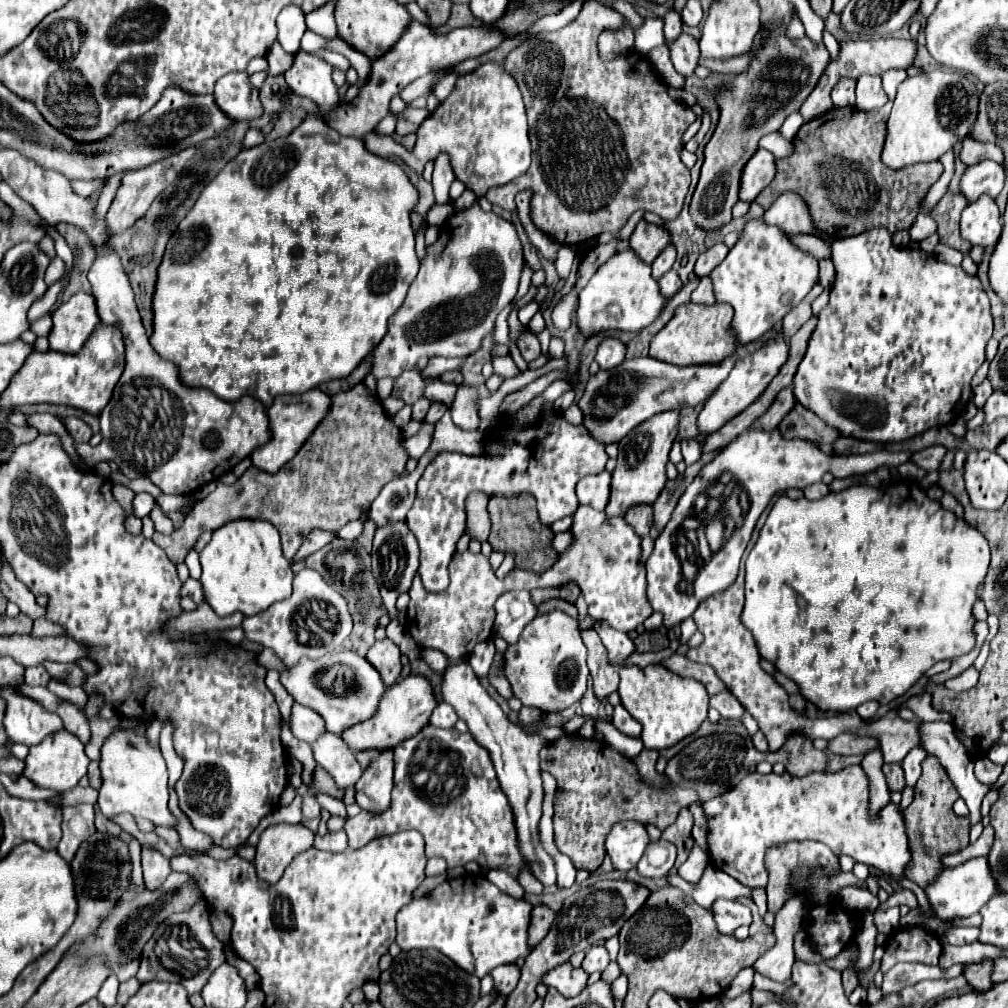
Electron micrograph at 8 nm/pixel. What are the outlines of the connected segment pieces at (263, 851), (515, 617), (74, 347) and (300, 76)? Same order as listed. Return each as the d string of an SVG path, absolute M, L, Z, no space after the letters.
M271 825L267 827L257 843L255 869L259 879L267 883L277 883L285 867L293 861L295 853L311 849L313 831L303 825Z
M507 591L503 593L497 603L497 619L495 631L507 643L517 641L523 627L537 615L537 607L531 601L529 591Z
M75 293L53 313L53 329L49 333L49 349L61 353L77 353L99 323L95 299L91 293Z
M299 51L293 65L283 73L283 77L295 93L311 97L317 103L319 113L327 115L327 111L335 107L335 103L341 103L331 73L333 67L321 61L317 55Z

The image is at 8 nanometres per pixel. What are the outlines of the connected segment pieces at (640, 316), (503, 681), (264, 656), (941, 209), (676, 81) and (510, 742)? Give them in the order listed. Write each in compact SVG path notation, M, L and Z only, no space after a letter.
M627 249L605 261L581 289L575 313L577 327L587 339L601 331L641 331L659 317L663 303L665 299L659 293L657 281L651 277L651 267Z
M495 653L491 669L489 669L489 673L487 673L487 681L489 681L489 685L494 687L502 697L504 697L506 700L509 700L514 695L511 685L507 679L504 676L499 676L498 668L501 664L501 661L502 655L500 653Z
M264 648L256 658L258 663L267 669L276 669L279 673L287 669L271 649Z
M961 193L957 195L943 195L943 199L937 203L937 207L933 209L933 219L937 221L939 229L939 237L941 237L941 243L961 251L963 255L969 255L971 251L971 245L967 241L961 239L959 235L959 217L961 217L961 211L967 207L967 201Z
M665 45L651 49L649 59L651 59L653 69L655 69L671 87L675 87L675 89L683 89L683 87L685 87L685 77L679 75L679 73L675 71L675 67L671 67L669 49L667 49Z
M459 663L449 667L443 675L443 699L455 709L459 719L463 719L479 745L483 745L493 759L497 779L501 783L501 791L507 795L517 827L517 843L523 861L529 871L543 883L543 887L555 885L555 859L543 849L539 841L539 819L541 819L541 803L543 803L543 781L539 767L539 751L545 747L545 739L539 735L527 735L519 725L509 723L507 715L501 707L489 697L485 687L479 683L469 663Z

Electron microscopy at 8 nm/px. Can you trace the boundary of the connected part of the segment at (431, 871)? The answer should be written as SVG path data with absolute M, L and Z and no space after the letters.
M431 857L431 859L427 861L427 867L425 867L425 875L427 875L427 877L433 877L433 875L439 875L439 873L445 873L445 871L447 871L445 859L441 859L441 857Z

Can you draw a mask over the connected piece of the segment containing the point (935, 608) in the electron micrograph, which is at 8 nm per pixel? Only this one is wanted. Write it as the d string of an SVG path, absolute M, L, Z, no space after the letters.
M915 483L915 499L911 497L911 493L901 495L899 501L895 501L895 505L889 503L889 493L867 485L855 485L839 493L829 493L819 501L807 501L805 497L799 501L791 501L789 497L779 497L745 563L747 599L741 621L753 633L761 657L771 661L779 673L795 681L799 693L807 701L811 701L819 711L833 711L833 713L849 711L857 709L865 701L879 701L879 705L887 705L893 699L901 697L935 663L965 655L973 649L975 639L973 639L971 607L977 601L977 587L983 583L987 575L989 559L991 553L987 539L975 527L969 527L963 519L957 519L953 513L945 511L939 501L931 501L917 483Z

